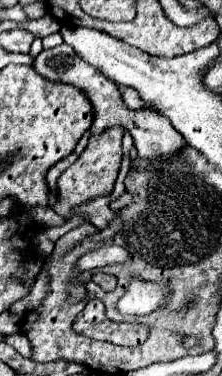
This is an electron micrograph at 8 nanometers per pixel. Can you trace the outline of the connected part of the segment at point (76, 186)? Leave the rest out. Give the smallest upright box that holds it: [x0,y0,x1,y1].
[53,126,123,218]

